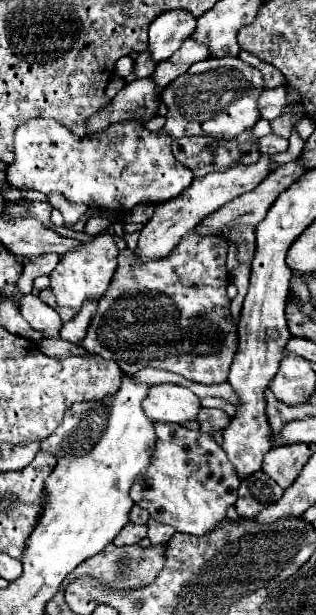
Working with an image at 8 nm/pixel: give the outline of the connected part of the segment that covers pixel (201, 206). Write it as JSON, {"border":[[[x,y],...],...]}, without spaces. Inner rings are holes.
{"border":[[[261,156],[259,162],[253,166],[235,164],[225,172],[213,172],[203,178],[193,178],[187,192],[181,192],[181,196],[157,206],[151,222],[141,230],[141,238],[139,238],[139,244],[133,250],[133,254],[137,256],[137,260],[159,260],[159,258],[169,256],[169,252],[173,252],[173,248],[179,244],[179,240],[189,230],[193,230],[205,216],[209,216],[209,212],[215,212],[217,208],[225,206],[229,200],[233,200],[245,192],[251,192],[257,184],[261,184],[261,180],[267,176],[267,172],[269,172],[269,156]]]}

